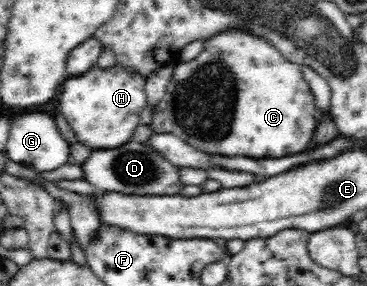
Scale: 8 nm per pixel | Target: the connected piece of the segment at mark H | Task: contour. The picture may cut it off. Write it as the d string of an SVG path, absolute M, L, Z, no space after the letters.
M125 66L111 68L91 68L88 72L77 76L70 76L62 84L62 91L58 94L59 110L65 116L76 132L78 142L93 149L115 148L129 141L137 125L140 124L140 114L147 106L146 78L141 72L136 72Z

